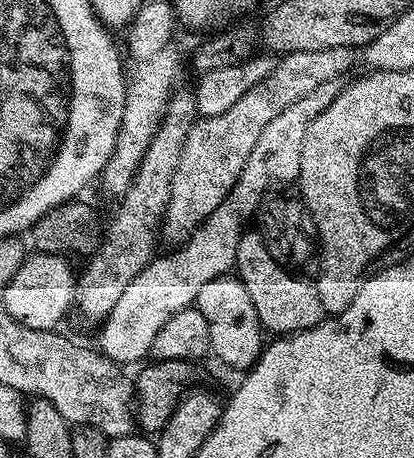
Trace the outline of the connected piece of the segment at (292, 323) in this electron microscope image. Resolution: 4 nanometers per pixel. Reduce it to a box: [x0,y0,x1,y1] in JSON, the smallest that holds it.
[234,232,327,334]

